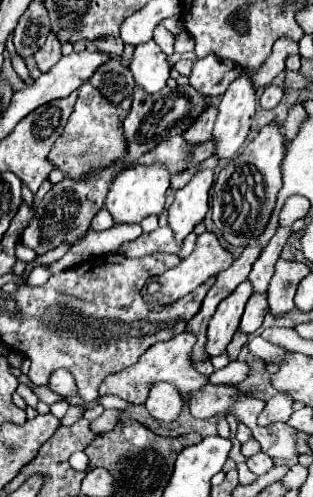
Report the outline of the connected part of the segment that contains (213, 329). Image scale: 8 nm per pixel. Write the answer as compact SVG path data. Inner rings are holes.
M248 281L240 283L236 287L236 291L232 295L228 295L216 309L216 313L210 319L208 325L208 341L204 347L204 353L208 355L208 359L222 355L226 351L226 345L232 341L238 323L240 323L240 315L244 313L244 305L252 295L252 287Z

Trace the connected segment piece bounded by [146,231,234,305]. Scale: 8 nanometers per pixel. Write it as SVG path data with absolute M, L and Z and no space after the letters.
M206 231L206 233L202 233L202 235L196 237L196 247L194 247L192 255L188 255L186 259L182 259L180 265L176 265L174 269L168 269L168 271L162 273L160 277L156 277L156 281L160 283L160 291L154 293L154 295L150 295L150 297L146 297L146 301L152 303L152 305L168 305L168 303L174 303L176 299L188 295L188 293L194 291L198 285L202 285L208 277L212 277L212 275L228 269L228 267L232 265L232 261L234 261L232 255L230 255L226 249L220 247L216 235Z

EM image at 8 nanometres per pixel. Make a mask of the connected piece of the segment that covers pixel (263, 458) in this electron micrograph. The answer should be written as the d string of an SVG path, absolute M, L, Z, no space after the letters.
M256 453L256 455L252 455L252 457L248 457L246 459L246 465L248 465L248 469L254 473L254 475L262 475L262 473L266 473L272 465L274 465L274 461L266 455L266 453Z

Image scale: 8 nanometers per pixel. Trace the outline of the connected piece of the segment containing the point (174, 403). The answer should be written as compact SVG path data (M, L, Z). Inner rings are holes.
M156 383L152 387L152 393L148 395L144 407L156 421L170 423L180 415L182 407L184 407L184 399L176 391L176 387L172 387L170 383Z

